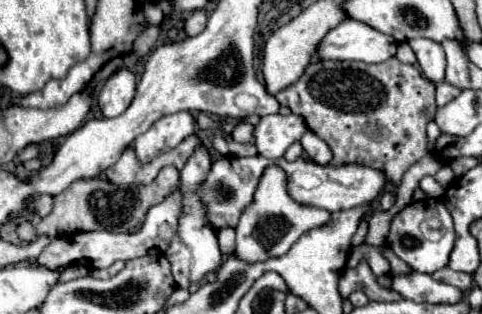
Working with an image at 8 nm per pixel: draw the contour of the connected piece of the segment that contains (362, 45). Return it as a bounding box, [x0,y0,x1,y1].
[317,19,399,63]

